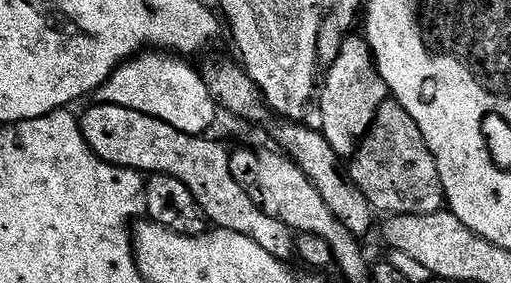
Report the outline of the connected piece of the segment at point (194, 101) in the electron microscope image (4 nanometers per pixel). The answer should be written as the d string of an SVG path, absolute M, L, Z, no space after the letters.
M139 53L119 63L103 87L98 88L97 102L136 109L136 113L156 117L185 135L205 136L220 116L220 108L200 71L186 63L185 58L170 53Z

